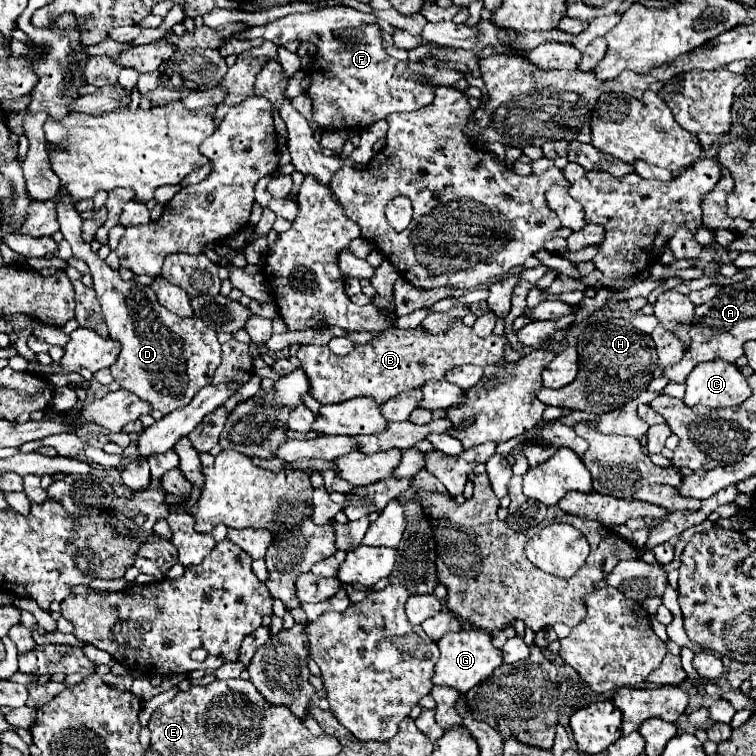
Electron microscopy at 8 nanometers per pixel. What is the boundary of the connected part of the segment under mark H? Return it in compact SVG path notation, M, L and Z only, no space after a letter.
M592 314L584 324L584 330L578 334L576 350L580 358L578 378L560 390L542 388L538 398L544 404L582 410L588 414L604 414L638 398L656 372L656 348L652 348L652 338L636 330L624 318Z

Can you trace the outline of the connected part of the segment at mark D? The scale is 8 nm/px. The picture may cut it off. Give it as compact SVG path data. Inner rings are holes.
M62 200L58 202L58 222L60 222L60 232L64 234L64 238L70 242L74 258L80 258L88 264L90 274L94 278L94 292L98 296L98 302L102 306L102 316L104 322L108 326L108 332L112 338L116 338L120 342L120 354L118 360L110 366L112 378L120 384L120 388L138 394L144 402L148 402L154 410L160 410L162 414L170 414L172 410L176 410L178 406L188 404L194 394L212 382L212 374L220 364L220 342L216 338L216 330L212 330L210 326L206 326L198 316L188 316L188 318L180 318L172 312L168 312L168 308L164 308L158 300L156 294L150 286L140 286L132 280L124 282L118 274L118 270L112 270L106 260L98 258L98 254L90 248L90 244L86 244L82 240L82 218L76 212L76 208L72 206L72 200Z

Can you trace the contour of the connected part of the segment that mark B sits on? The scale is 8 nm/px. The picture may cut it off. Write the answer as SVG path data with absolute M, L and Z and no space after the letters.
M458 320L448 328L448 332L428 334L420 328L390 328L374 336L368 344L356 344L354 350L346 356L334 354L326 344L324 346L300 346L298 358L302 370L310 378L312 396L320 404L336 404L356 396L372 396L378 404L390 400L392 396L414 390L424 384L424 380L444 380L446 374L462 364L474 366L494 366L504 362L508 338L506 336L476 336L468 326Z

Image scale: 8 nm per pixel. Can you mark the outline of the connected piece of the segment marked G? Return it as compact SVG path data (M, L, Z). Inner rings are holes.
M474 628L450 632L436 644L440 648L440 660L434 666L432 682L438 686L450 686L458 692L468 692L468 688L474 688L480 684L480 680L486 680L502 664L502 650L492 646L492 636L484 630Z

